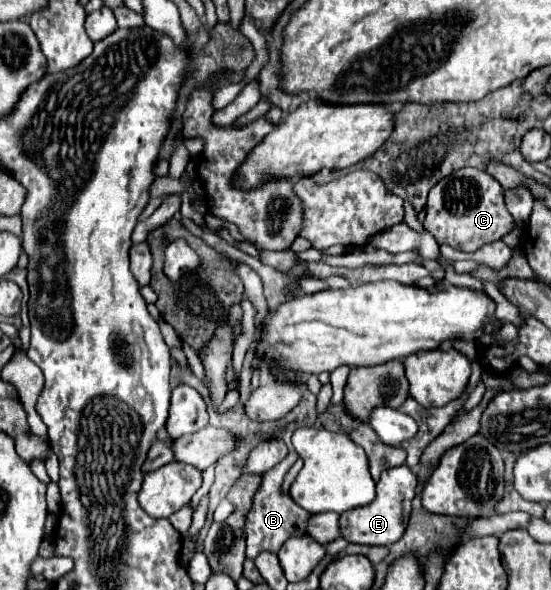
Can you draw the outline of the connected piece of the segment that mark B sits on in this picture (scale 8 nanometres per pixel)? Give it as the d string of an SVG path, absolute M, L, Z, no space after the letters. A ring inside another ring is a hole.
M290 451L288 457L284 461L280 461L274 469L268 469L262 475L262 483L254 495L254 503L252 509L246 517L246 557L254 559L260 551L272 551L278 553L280 545L290 537L290 535L306 535L306 519L310 517L310 513L306 513L304 509L300 509L290 495L282 495L280 487L282 487L282 479L288 473L288 469L294 465L294 461L298 459L296 451Z

